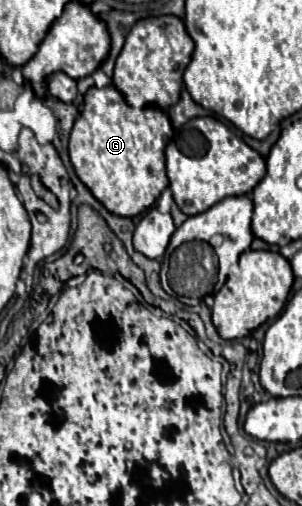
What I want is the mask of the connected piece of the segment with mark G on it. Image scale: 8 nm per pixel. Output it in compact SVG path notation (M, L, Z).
M108 85L108 87L102 87L102 89L98 89L98 87L90 87L88 93L84 95L84 109L82 109L82 113L78 115L78 119L76 119L74 127L72 127L68 151L70 151L70 161L72 161L72 167L74 167L76 175L78 175L78 179L90 189L90 193L92 193L92 195L94 195L94 197L96 197L96 199L98 199L98 201L100 201L100 203L102 203L112 215L120 215L120 217L136 217L136 215L140 215L142 211L146 211L148 207L152 207L152 205L158 201L160 193L168 187L164 149L166 149L170 137L172 137L172 123L170 123L168 115L162 113L160 109L148 109L148 113L132 113L132 109L126 105L124 97L120 95L120 91L118 91L114 85Z

